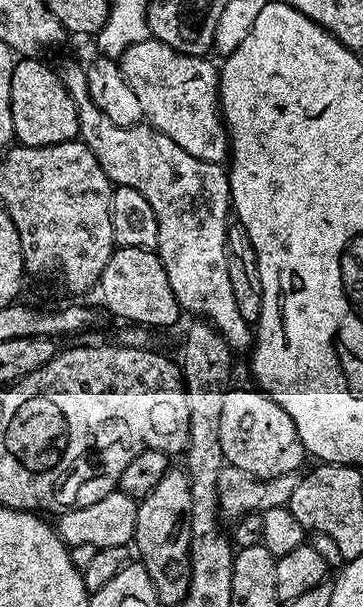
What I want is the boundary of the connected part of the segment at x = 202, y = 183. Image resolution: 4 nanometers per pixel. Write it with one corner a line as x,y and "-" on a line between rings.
67,62
63,67
58,67
59,78
65,84
69,96
73,96
77,108
79,121
79,138
97,156
105,176
115,186
128,186
137,188
157,216
157,253
161,264
165,268
165,276
169,276
169,288
173,288
173,296
177,296
180,311
187,310
191,316
198,316
206,320
223,335
224,340
231,345
232,351
250,351
253,345
252,323
237,312
237,300
233,300
233,284
229,284
229,268
227,267
227,227
231,208
231,185
227,179
228,171
220,163
197,160
197,156
189,156
185,148
173,144
169,136
156,130
150,124
137,126
118,126
93,104
89,96
87,71
84,63

